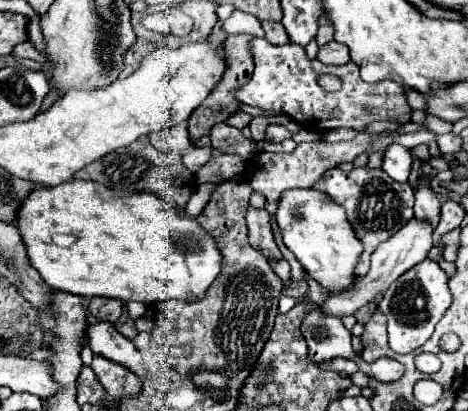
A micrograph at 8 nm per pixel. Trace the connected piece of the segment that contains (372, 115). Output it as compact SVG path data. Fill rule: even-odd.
M252 39L252 55L254 55L254 75L252 79L236 91L238 99L246 105L260 109L282 111L292 117L296 123L310 131L332 131L332 129L356 129L364 131L374 121L396 121L400 125L410 121L412 109L406 101L406 89L400 83L384 81L378 85L368 85L360 79L360 71L356 63L346 65L324 65L318 59L308 59L304 47L296 43L288 45L272 45L266 39ZM330 73L340 77L342 87L338 91L326 91L318 85L318 77Z

